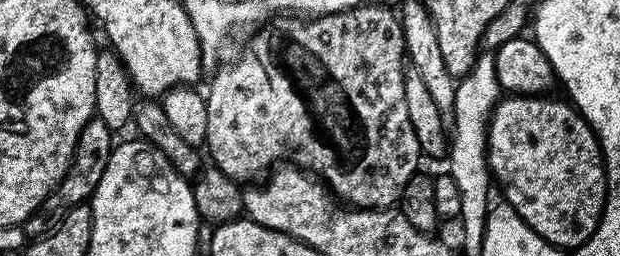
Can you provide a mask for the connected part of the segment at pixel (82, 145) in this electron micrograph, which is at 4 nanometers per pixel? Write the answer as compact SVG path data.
M94 117L87 121L87 125L83 125L67 173L58 181L57 188L37 208L37 212L23 224L23 231L29 234L30 240L49 234L72 207L78 207L92 196L94 189L99 185L99 180L103 177L103 169L107 169L107 161L111 157L114 146L114 132L110 131L107 125L103 125L101 119Z

